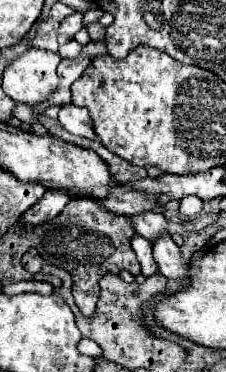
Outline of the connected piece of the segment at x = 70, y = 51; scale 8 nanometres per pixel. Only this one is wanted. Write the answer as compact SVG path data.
M70 40L62 46L58 46L58 54L64 56L64 58L76 58L80 54L80 50L82 50L82 46L76 40Z

